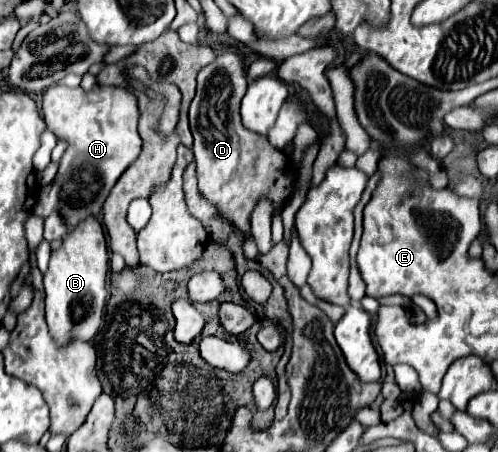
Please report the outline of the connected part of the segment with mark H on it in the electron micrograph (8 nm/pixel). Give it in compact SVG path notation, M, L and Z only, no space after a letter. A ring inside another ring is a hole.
M53 85L47 87L47 91L43 93L43 105L41 105L41 113L43 119L49 127L49 131L57 137L63 139L67 143L67 149L61 157L61 169L57 173L57 177L53 179L45 201L35 203L35 213L39 217L47 217L51 213L51 209L59 211L69 227L75 227L79 221L87 219L89 215L99 215L101 207L109 195L109 191L113 189L113 185L117 183L117 179L121 177L121 173L139 157L141 153L141 137L137 131L137 123L139 123L139 107L137 107L137 97L123 89L123 87L105 87L105 85L95 85L91 91L83 91L81 87L65 87L65 85Z

